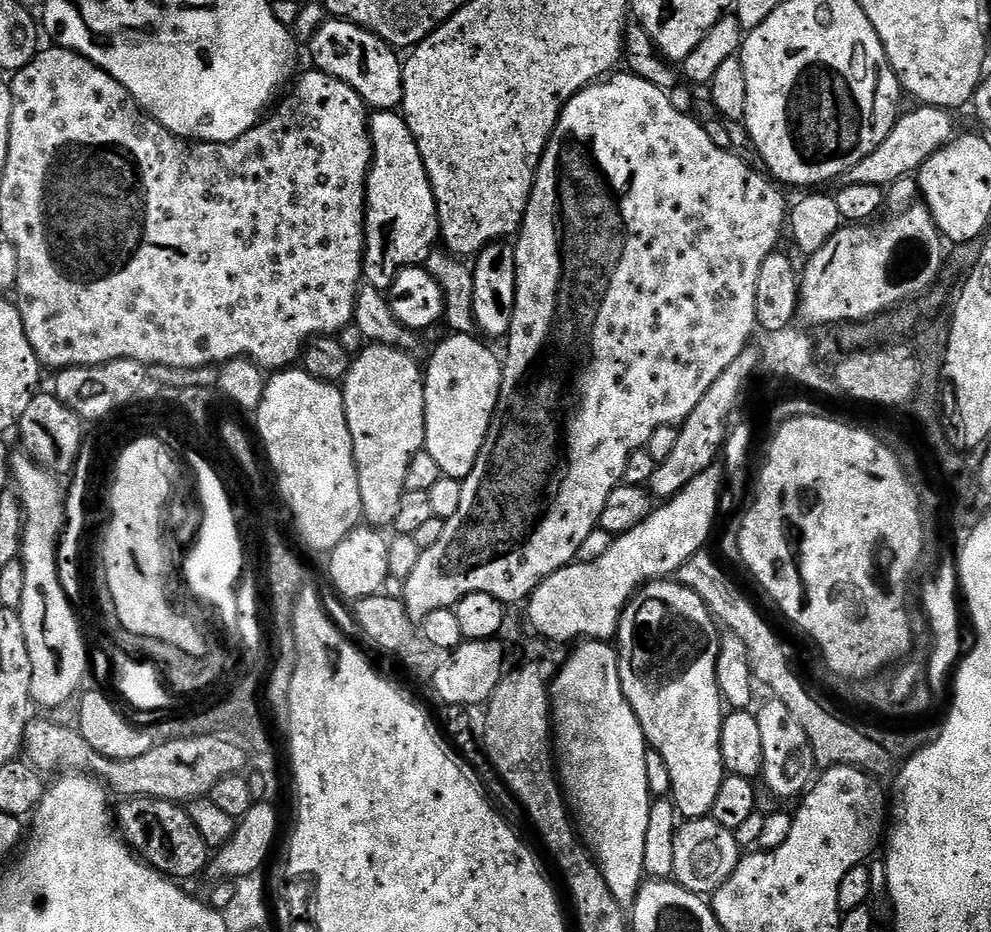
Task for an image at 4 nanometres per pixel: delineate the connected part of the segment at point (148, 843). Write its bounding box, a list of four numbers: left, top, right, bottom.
[118,798,208,882]

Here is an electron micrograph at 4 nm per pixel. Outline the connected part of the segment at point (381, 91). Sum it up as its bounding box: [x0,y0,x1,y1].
[312,18,404,112]

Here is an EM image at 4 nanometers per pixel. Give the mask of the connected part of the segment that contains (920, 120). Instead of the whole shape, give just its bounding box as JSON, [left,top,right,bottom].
[846,106,953,189]

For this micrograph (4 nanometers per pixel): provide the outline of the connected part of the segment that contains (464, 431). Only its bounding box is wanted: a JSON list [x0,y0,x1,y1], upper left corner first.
[424,336,504,481]

